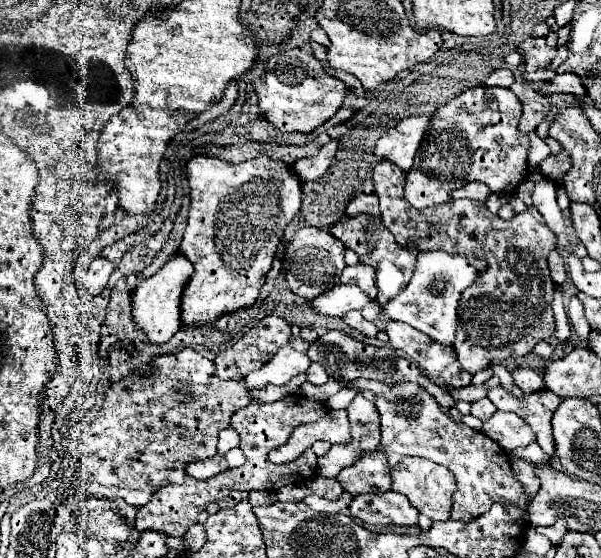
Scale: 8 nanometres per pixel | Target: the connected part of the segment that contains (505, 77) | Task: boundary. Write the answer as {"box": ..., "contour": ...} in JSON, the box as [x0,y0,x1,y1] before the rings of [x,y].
{"box":[485,69,515,87],"contour":[[[497,69],[497,71],[493,71],[487,77],[485,85],[487,87],[493,87],[493,85],[497,85],[497,87],[511,87],[513,81],[515,81],[515,73],[511,69]]]}

